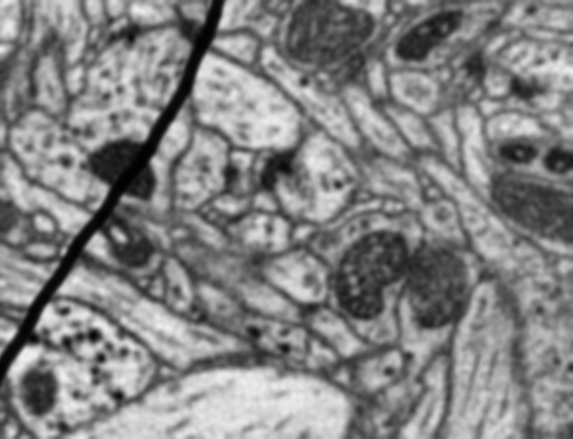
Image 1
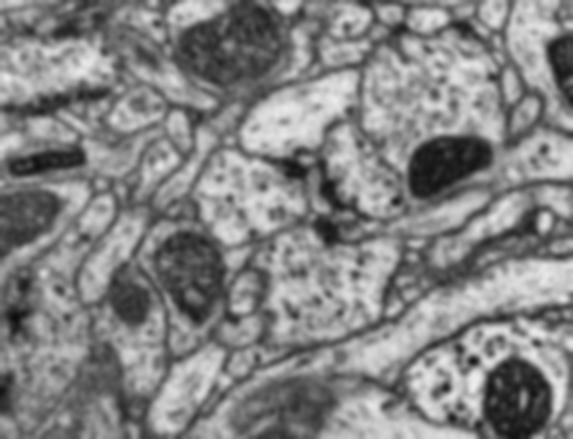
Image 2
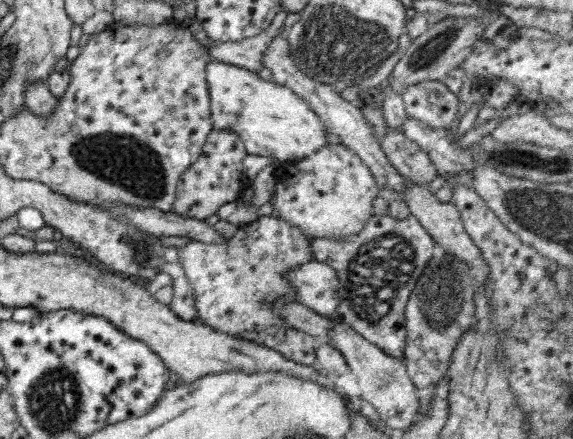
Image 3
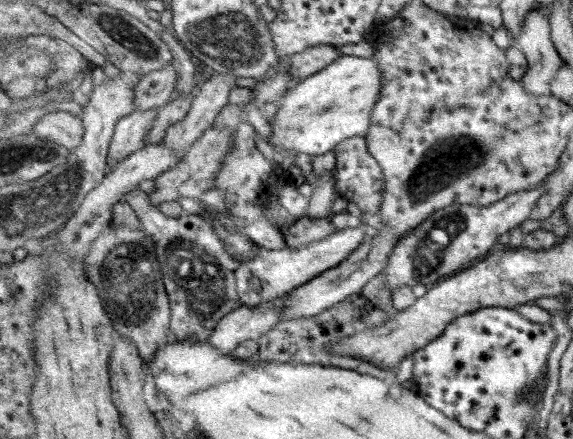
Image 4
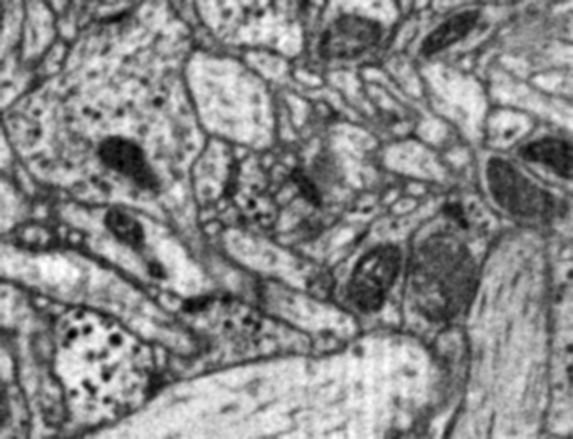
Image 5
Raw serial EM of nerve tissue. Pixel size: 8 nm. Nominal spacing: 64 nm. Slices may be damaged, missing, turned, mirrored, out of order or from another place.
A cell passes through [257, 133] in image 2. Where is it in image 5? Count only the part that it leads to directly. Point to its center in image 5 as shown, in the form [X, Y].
[229, 103]

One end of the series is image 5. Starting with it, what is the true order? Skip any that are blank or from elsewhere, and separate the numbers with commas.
5, 4, 1, 3, 2

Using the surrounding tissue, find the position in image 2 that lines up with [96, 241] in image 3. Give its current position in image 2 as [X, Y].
[476, 241]

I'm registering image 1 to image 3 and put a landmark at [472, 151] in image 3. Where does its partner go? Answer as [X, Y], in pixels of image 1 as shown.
[465, 147]

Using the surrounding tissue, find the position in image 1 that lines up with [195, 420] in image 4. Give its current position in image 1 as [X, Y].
[371, 417]

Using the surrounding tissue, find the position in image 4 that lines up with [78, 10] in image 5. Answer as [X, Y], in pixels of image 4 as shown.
[494, 10]

